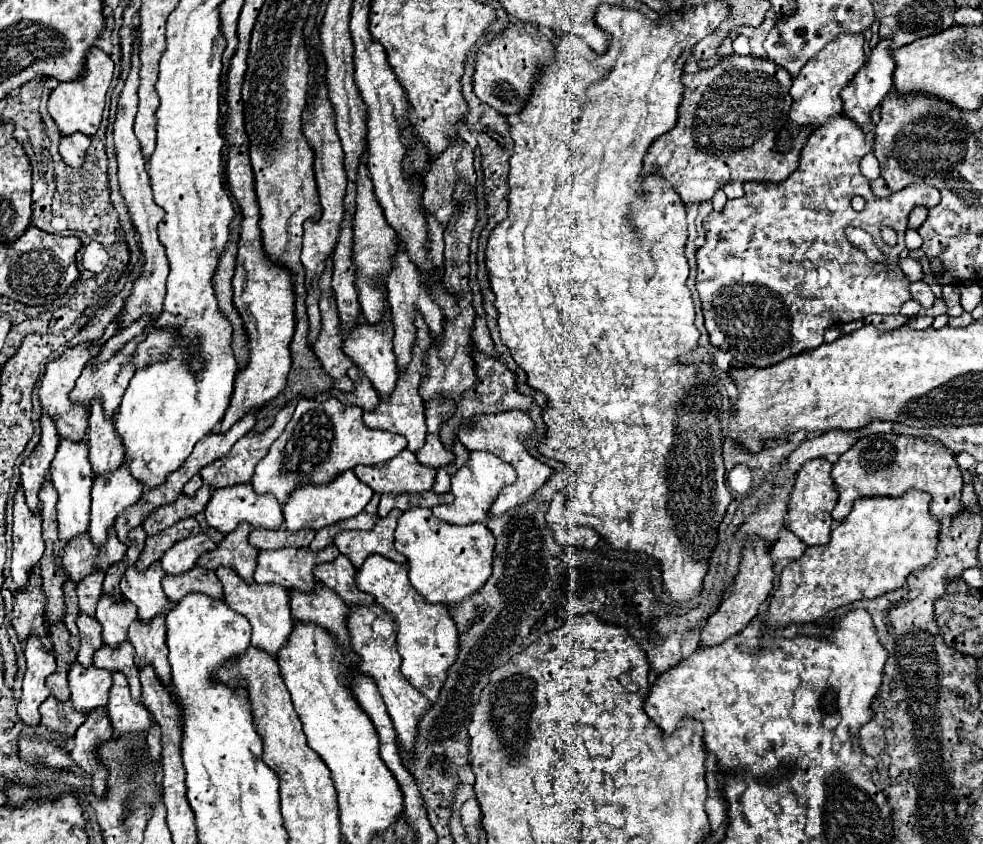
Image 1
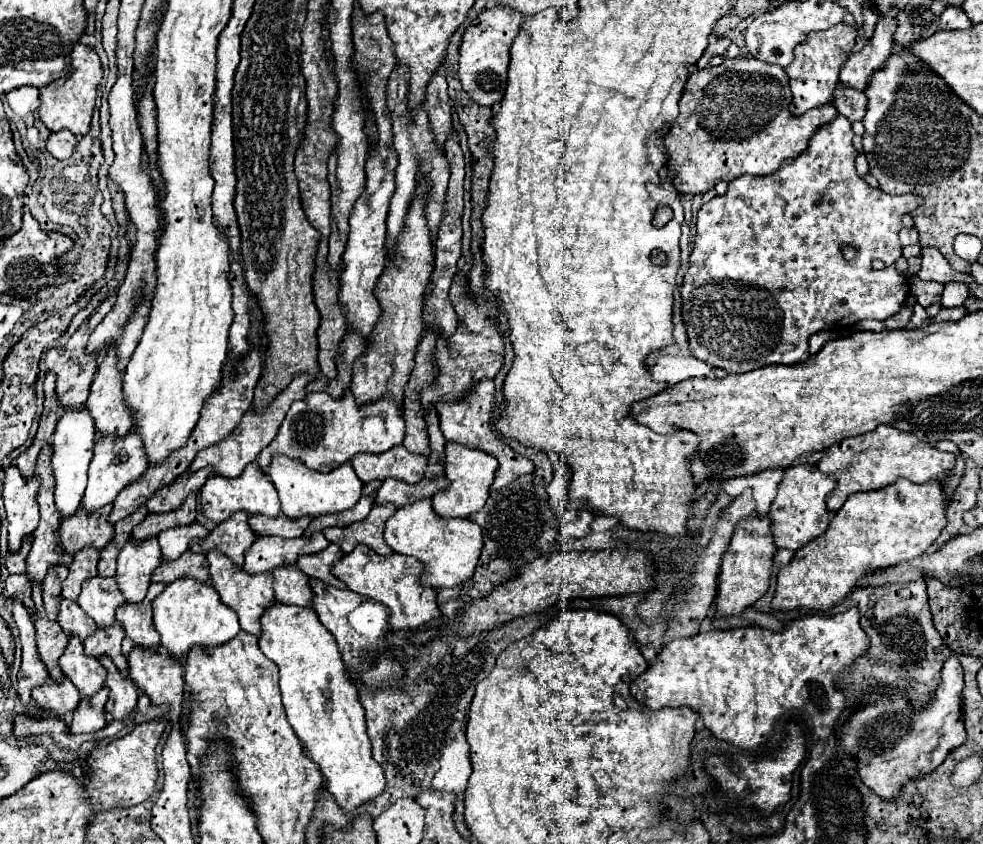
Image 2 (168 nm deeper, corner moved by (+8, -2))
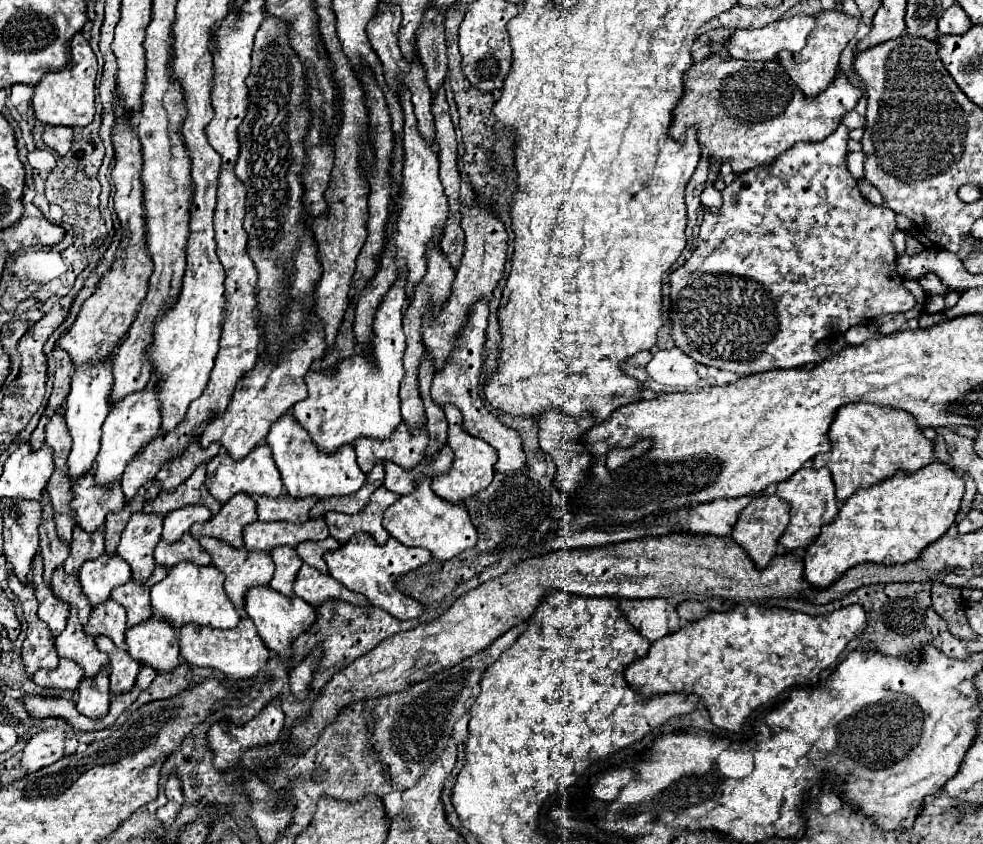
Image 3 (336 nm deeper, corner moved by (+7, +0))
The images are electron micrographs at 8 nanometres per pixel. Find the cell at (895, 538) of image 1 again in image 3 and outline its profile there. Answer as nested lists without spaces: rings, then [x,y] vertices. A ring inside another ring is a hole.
[[[933,461],[931,465],[919,469],[917,473],[897,471],[891,479],[879,481],[867,489],[859,489],[843,503],[837,521],[833,525],[825,525],[825,529],[821,529],[821,537],[817,537],[815,543],[805,551],[805,579],[815,587],[829,587],[849,567],[859,563],[869,561],[869,563],[895,565],[917,559],[927,545],[941,539],[947,533],[947,529],[955,523],[955,515],[959,511],[963,493],[965,493],[963,479],[953,471],[949,463],[941,461]]]

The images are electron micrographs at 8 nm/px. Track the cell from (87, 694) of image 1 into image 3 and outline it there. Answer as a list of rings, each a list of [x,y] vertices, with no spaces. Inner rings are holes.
[[[77,607],[69,609],[67,627],[55,639],[55,645],[59,657],[69,657],[83,667],[85,677],[95,677],[95,673],[107,663],[107,653],[101,653],[95,647],[93,637],[83,631],[83,625],[77,619]]]

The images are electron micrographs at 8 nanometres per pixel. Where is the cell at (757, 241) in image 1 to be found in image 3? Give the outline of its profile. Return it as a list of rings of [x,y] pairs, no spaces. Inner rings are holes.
[[[839,125],[837,131],[831,133],[827,139],[819,143],[795,145],[793,149],[781,153],[781,157],[777,157],[771,165],[737,175],[735,181],[723,189],[723,207],[719,209],[719,215],[709,213],[709,211],[705,213],[701,231],[699,231],[699,243],[695,251],[679,269],[675,269],[669,275],[671,337],[683,353],[693,357],[697,363],[711,365],[711,367],[725,369],[725,371],[737,371],[737,373],[763,373],[771,369],[793,369],[805,363],[821,363],[825,359],[821,353],[815,351],[817,343],[833,341],[839,335],[843,335],[849,327],[873,321],[879,315],[903,313],[915,307],[915,297],[903,287],[903,279],[895,271],[897,255],[891,243],[891,235],[897,229],[895,213],[891,209],[885,209],[883,205],[879,207],[873,205],[861,195],[857,181],[851,177],[851,173],[845,167],[845,159],[849,155],[847,139],[849,139],[847,127]]]

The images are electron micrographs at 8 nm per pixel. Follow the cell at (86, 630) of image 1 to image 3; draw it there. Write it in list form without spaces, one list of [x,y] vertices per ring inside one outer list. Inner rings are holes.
[[[57,567],[51,577],[51,587],[53,587],[53,593],[57,593],[57,597],[61,597],[63,601],[67,601],[69,605],[75,605],[79,609],[79,621],[81,621],[81,625],[85,625],[93,607],[79,585],[77,573],[69,575],[69,573],[65,573],[63,567]]]

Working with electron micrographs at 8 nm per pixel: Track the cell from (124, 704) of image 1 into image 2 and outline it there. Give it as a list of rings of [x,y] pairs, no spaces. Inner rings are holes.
[[[102,655],[102,659],[98,659],[106,671],[108,671],[108,677],[106,677],[106,687],[110,689],[110,697],[106,701],[106,715],[108,719],[116,719],[116,721],[122,721],[122,719],[128,719],[134,709],[136,709],[136,701],[138,701],[138,691],[136,691],[136,685],[128,679],[128,677],[122,677],[120,671],[116,669],[116,665]]]

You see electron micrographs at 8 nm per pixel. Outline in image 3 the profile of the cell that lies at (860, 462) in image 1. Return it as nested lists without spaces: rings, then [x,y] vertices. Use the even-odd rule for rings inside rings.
[[[849,403],[839,407],[829,429],[829,439],[831,451],[817,455],[813,467],[827,467],[831,471],[839,501],[845,501],[861,487],[893,477],[899,469],[915,473],[935,461],[933,441],[921,435],[921,429],[909,413],[871,403]]]

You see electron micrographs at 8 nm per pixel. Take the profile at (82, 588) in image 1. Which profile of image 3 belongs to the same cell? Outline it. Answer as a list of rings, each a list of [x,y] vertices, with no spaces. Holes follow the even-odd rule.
[[[75,525],[69,547],[71,547],[71,551],[69,551],[69,557],[65,559],[63,567],[67,573],[77,573],[85,561],[97,559],[97,557],[101,557],[101,553],[105,553],[105,527],[101,525],[93,533],[87,533],[79,525]]]

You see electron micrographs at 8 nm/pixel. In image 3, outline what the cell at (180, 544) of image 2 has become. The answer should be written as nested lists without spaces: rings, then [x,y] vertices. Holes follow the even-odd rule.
[[[201,503],[173,509],[173,511],[169,511],[169,515],[165,515],[165,521],[163,521],[163,539],[173,543],[185,531],[189,531],[189,527],[193,523],[203,523],[203,521],[209,521],[209,519],[211,519],[211,511],[205,505],[201,505]]]

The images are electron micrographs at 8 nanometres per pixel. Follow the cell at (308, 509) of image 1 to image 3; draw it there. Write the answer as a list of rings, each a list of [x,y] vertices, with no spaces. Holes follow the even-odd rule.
[[[285,413],[281,421],[275,421],[267,435],[267,445],[273,451],[273,459],[281,471],[283,487],[291,497],[333,497],[351,495],[365,483],[365,473],[355,461],[355,449],[351,445],[339,447],[335,453],[323,453],[311,441],[309,433],[295,421],[291,413]]]

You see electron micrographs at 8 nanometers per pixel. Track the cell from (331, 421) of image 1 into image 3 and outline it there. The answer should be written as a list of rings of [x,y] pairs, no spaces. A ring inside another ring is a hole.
[[[399,277],[389,293],[381,299],[377,315],[373,317],[373,359],[365,357],[365,351],[355,353],[349,359],[339,361],[333,371],[307,371],[305,383],[309,389],[307,399],[293,405],[295,419],[309,431],[311,439],[321,451],[337,451],[345,443],[353,443],[357,437],[385,439],[401,423],[399,411],[399,385],[403,379],[403,351],[405,335],[401,329],[405,307],[405,279]]]

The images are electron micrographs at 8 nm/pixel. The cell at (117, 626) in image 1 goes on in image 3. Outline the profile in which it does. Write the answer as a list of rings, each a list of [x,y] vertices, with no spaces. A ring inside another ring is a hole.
[[[103,553],[99,559],[85,561],[85,565],[81,565],[79,569],[79,581],[91,605],[107,601],[113,587],[123,585],[129,579],[131,579],[131,569],[127,561],[123,561],[119,555]]]

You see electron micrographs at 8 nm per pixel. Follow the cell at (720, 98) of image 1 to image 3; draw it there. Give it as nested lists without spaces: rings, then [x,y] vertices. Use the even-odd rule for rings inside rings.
[[[711,55],[701,63],[693,63],[689,71],[683,75],[683,97],[673,109],[673,121],[669,127],[669,135],[679,139],[685,129],[697,125],[699,145],[711,151],[711,161],[729,161],[733,173],[745,173],[755,167],[769,165],[783,151],[791,149],[799,141],[821,141],[829,133],[837,129],[843,115],[853,111],[863,91],[849,83],[849,77],[839,69],[833,83],[817,93],[815,97],[805,97],[803,91],[793,83],[793,79],[785,73],[779,59],[773,61],[743,61],[743,59],[723,59],[721,55]]]

